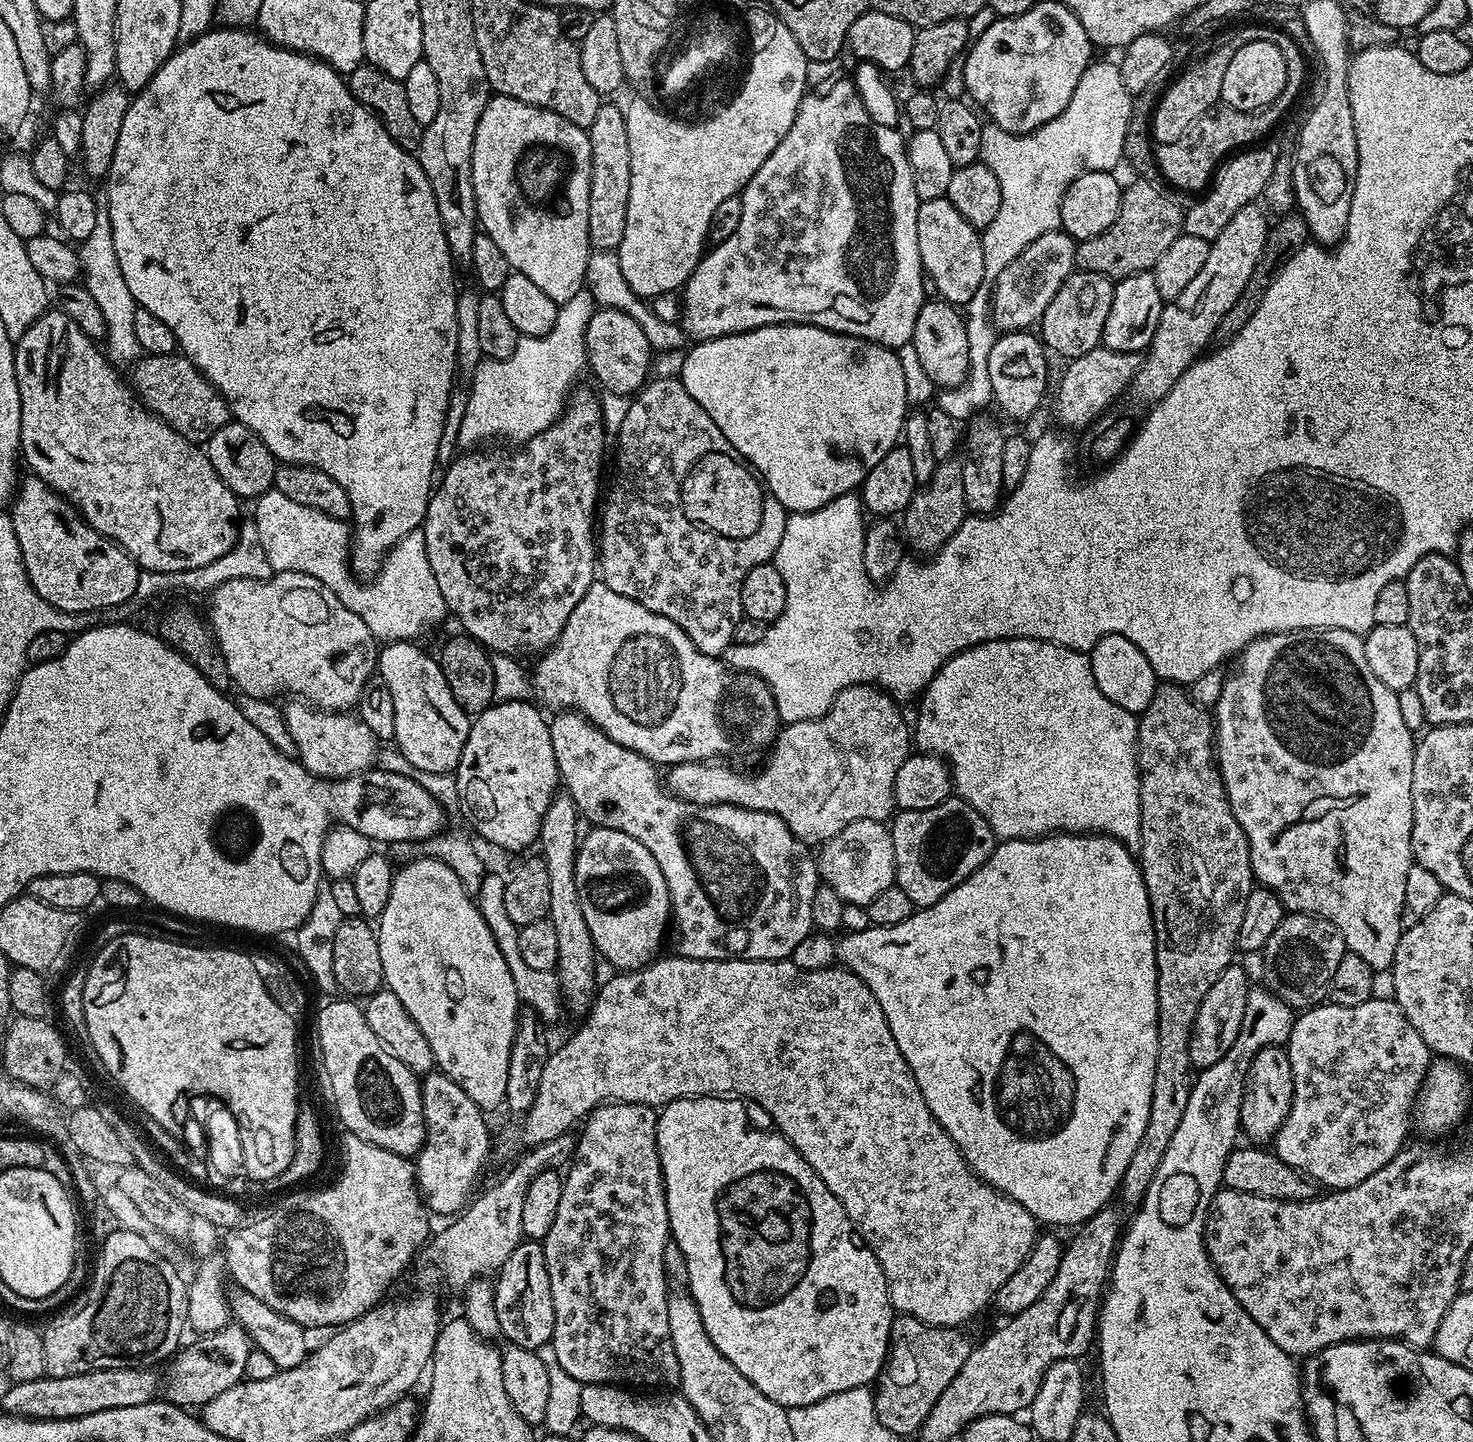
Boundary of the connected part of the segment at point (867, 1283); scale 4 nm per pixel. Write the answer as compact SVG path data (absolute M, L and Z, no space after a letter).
M684 1096L681 1100L672 1100L670 1103L663 1105L659 1109L656 1117L656 1125L658 1126L658 1154L660 1155L660 1165L662 1166L662 1174L664 1175L664 1193L666 1194L666 1210L668 1211L668 1230L671 1239L682 1250L685 1255L686 1268L689 1271L689 1284L687 1291L690 1293L692 1300L696 1303L697 1310L701 1312L702 1324L706 1328L706 1334L710 1336L710 1340L716 1346L723 1357L728 1358L734 1364L735 1369L748 1378L770 1398L772 1402L776 1402L778 1406L789 1409L798 1406L810 1406L814 1402L822 1402L822 1398L830 1398L830 1394L842 1394L842 1390L854 1390L855 1388L863 1388L871 1385L873 1381L880 1375L880 1371L884 1369L884 1361L888 1359L888 1345L892 1343L892 1322L894 1319L894 1309L892 1307L892 1299L888 1293L888 1283L884 1277L882 1266L878 1262L878 1258L869 1250L867 1244L860 1239L859 1235L854 1234L854 1229L850 1218L846 1214L846 1210L842 1206L842 1202L838 1202L838 1198L834 1198L834 1194L830 1194L830 1190L826 1186L826 1182L822 1182L822 1178L816 1171L806 1162L806 1158L802 1158L802 1154L786 1137L780 1135L779 1131L763 1132L760 1128L755 1128L748 1121L748 1112L745 1101L740 1098L730 1096Z

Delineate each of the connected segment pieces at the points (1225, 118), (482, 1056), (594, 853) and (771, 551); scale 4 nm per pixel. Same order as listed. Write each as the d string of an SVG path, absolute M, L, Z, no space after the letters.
M1282 90L1273 104L1260 109L1259 112L1239 112L1227 106L1211 108L1206 114L1197 118L1196 124L1178 142L1156 144L1154 148L1154 164L1160 172L1176 188L1184 192L1196 192L1207 189L1218 165L1233 150L1243 149L1253 142L1260 142L1264 132L1268 132L1284 115L1288 108L1297 103L1298 98L1288 96Z
M427 854L421 855L421 857L421 860L409 859L404 862L409 862L409 864L404 864L401 868L399 865L395 869L394 886L390 886L390 898L386 902L386 910L382 910L382 914L378 917L376 937L378 938L378 954L382 954L384 984L394 994L398 994L398 1002L402 1002L402 1006L406 1006L406 1014L410 1014L410 1018L414 1018L414 1022L418 1022L418 1030L422 1030L422 1034L426 1034L426 1042L430 1042L430 1050L434 1050L436 1068L448 1075L454 1082L458 1082L458 1086L462 1086L462 1090L466 1090L466 1094L470 1094L470 1098L474 1098L474 1102L479 1108L485 1110L491 1110L498 1106L500 1108L507 1098L507 1070L509 1069L511 1047L514 1046L517 1020L522 1013L522 1001L514 986L510 966L506 966L501 941L490 930L490 926L486 926L486 918L482 918L475 899L460 881L456 871Z
M602 828L591 829L593 832L579 841L576 849L576 881L578 898L582 901L582 914L586 917L586 926L590 926L590 938L597 953L613 964L616 970L631 970L651 964L661 955L660 943L664 940L664 931L669 931L672 918L672 899L662 874L662 866L642 846L638 838L630 838L622 830Z
M662 377L649 379L648 383L631 397L628 409L620 420L620 437L616 444L616 477L612 480L612 489L607 489L606 499L602 504L602 511L598 516L598 576L614 594L622 594L626 598L634 598L634 602L642 602L648 610L670 618L682 631L688 635L690 642L702 654L719 657L728 645L733 643L734 626L744 616L742 610L742 582L754 566L769 563L778 550L778 542L782 542L782 530L786 530L789 513L780 505L778 498L774 498L772 491L760 479L759 472L744 459L738 450L714 426L714 418L690 398L686 386L678 378Z

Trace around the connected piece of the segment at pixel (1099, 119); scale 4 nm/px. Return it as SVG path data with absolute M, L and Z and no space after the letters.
M1093 62L1082 74L1066 110L1050 122L1027 134L1013 134L995 126L983 129L982 160L990 170L994 170L1002 190L1002 206L998 210L998 218L994 218L994 222L983 229L980 238L984 251L984 267L989 273L1001 272L1013 258L1022 254L1022 250L1026 250L1026 246L1030 246L1030 242L1034 242L1034 238L1060 228L1060 203L1064 191L1083 172L1107 172L1115 169L1115 164L1124 156L1124 139L1128 133L1133 103L1133 97L1122 82L1119 67L1115 63Z

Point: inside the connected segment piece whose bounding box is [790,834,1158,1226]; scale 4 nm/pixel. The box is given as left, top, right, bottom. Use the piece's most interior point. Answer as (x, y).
(1025, 1004)

